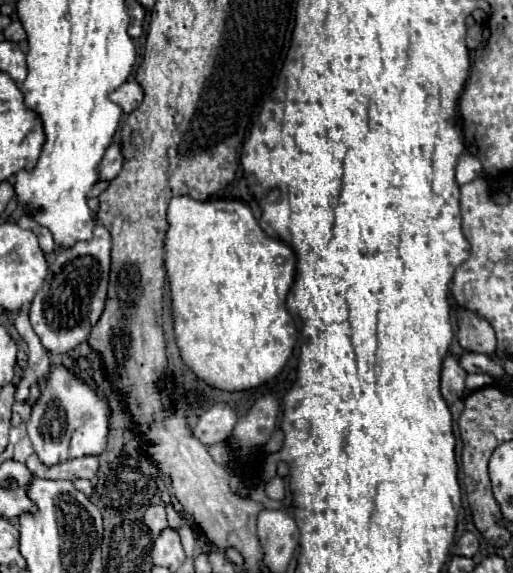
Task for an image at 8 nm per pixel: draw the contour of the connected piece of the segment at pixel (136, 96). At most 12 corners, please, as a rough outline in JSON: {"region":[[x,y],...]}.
{"region":[[136,80],[124,82],[112,102],[130,114],[142,104],[144,92]]}

